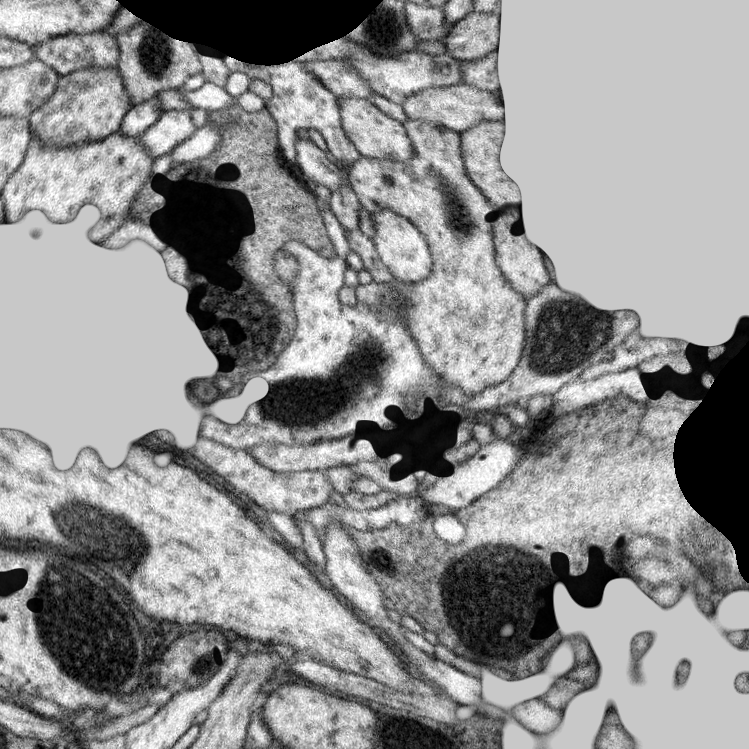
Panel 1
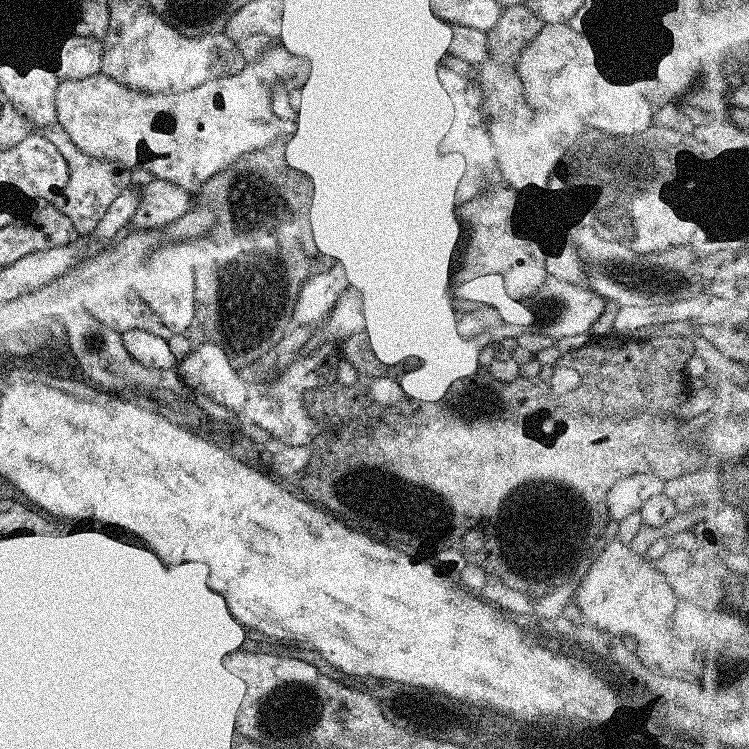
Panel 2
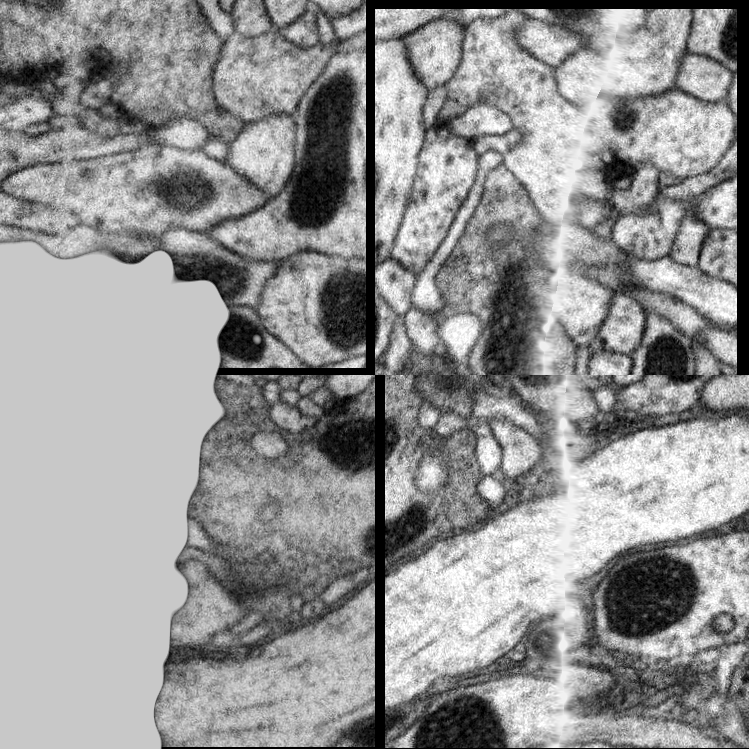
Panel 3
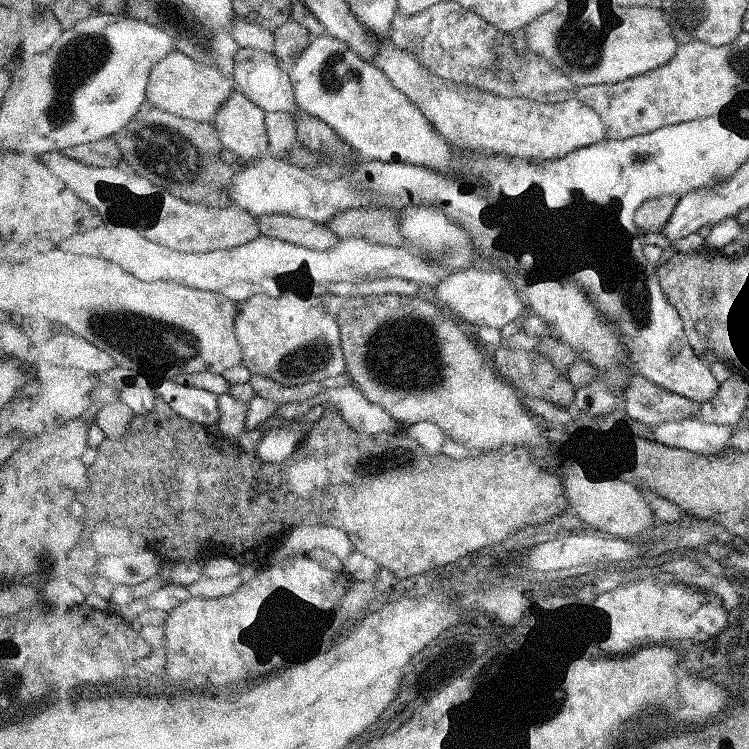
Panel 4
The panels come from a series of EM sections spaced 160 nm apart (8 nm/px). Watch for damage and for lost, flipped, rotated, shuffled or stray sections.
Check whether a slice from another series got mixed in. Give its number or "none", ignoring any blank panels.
none

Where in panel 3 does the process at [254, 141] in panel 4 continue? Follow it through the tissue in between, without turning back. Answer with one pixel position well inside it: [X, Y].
[268, 153]

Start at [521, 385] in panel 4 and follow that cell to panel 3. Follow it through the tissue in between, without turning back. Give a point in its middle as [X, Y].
[518, 357]

